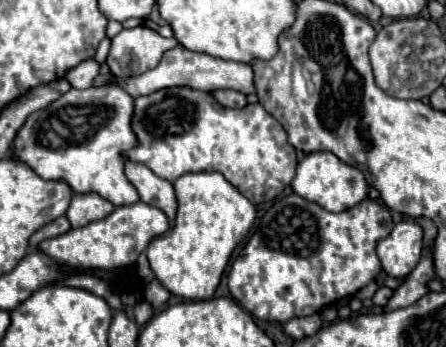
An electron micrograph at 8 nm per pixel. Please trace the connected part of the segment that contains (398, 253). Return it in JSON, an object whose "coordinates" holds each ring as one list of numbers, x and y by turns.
{"coordinates":[[414,220,398,222,376,246,384,272,394,278,408,276,422,256,422,238,424,232]]}

